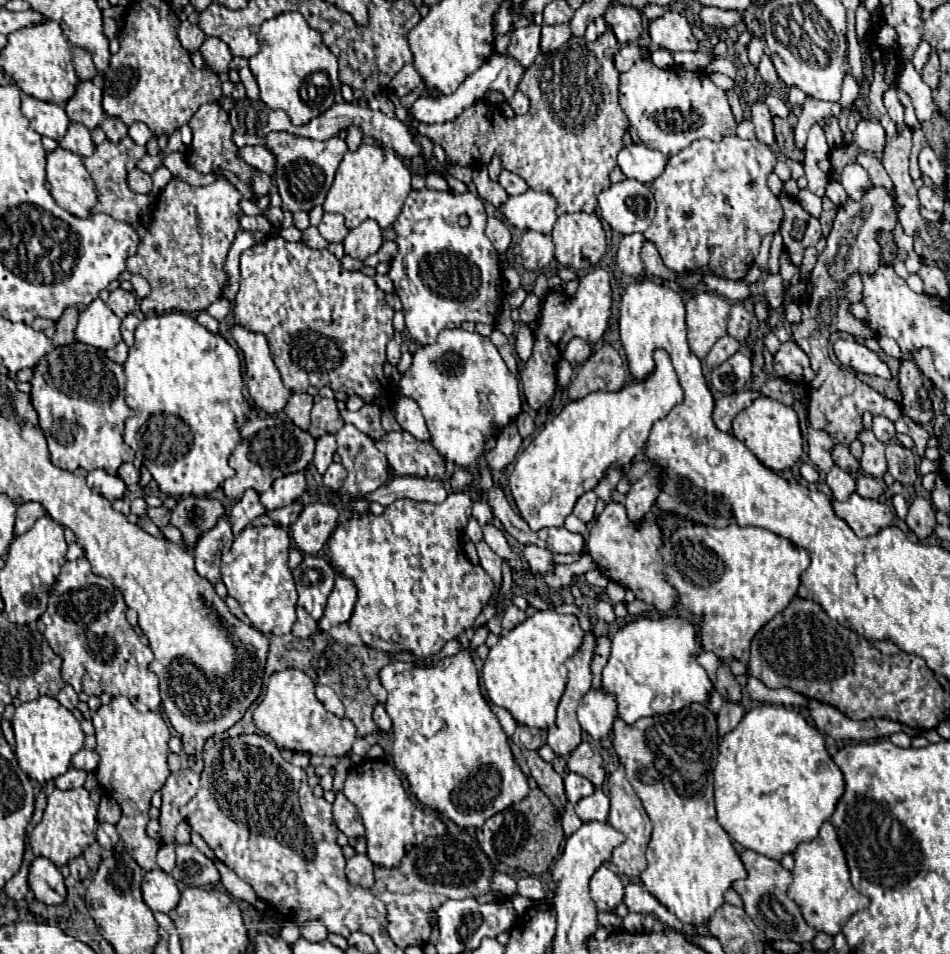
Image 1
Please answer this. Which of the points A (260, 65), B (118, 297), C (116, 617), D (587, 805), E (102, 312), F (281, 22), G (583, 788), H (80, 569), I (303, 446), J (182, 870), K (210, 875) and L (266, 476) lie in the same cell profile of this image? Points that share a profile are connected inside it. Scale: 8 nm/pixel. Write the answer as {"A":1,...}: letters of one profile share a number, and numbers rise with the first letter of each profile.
{"A":1,"B":2,"C":3,"D":4,"E":5,"F":1,"G":6,"H":3,"I":7,"J":8,"K":8,"L":7}

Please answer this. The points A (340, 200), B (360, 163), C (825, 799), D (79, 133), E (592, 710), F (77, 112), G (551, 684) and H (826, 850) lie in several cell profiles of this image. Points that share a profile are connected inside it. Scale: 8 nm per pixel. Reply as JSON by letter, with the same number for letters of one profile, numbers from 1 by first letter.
{"A":1,"B":1,"C":2,"D":3,"E":4,"F":5,"G":6,"H":7}

